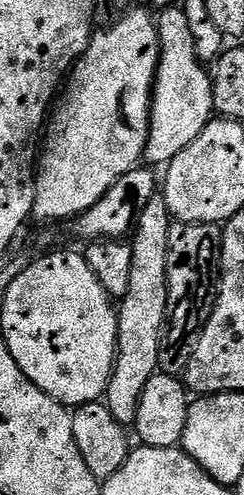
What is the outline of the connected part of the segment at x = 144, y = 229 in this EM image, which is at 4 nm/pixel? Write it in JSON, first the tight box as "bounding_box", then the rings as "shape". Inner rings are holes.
{"bounding_box":[104,198,172,426],"shape":[[[155,198],[140,214],[138,227],[132,233],[132,274],[128,294],[117,305],[118,356],[114,359],[112,378],[106,387],[104,403],[112,410],[112,418],[123,426],[133,426],[140,410],[144,386],[158,372],[160,334],[168,310],[168,234],[172,217],[166,201]]]}

